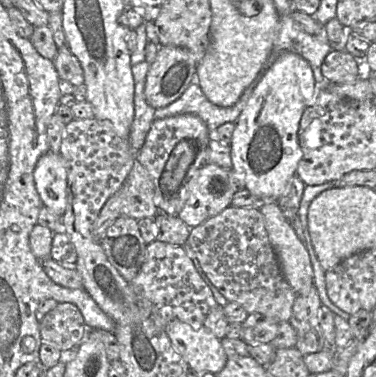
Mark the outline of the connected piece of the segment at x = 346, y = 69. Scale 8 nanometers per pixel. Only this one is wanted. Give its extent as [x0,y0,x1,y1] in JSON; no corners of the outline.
[321,50,359,83]

